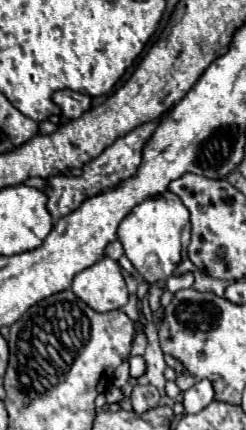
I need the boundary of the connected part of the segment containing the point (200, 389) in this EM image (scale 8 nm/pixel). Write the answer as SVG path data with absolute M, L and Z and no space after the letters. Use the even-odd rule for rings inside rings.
M198 381L196 385L192 385L192 389L184 391L184 399L182 399L186 413L200 413L212 401L214 401L214 389L210 381Z

